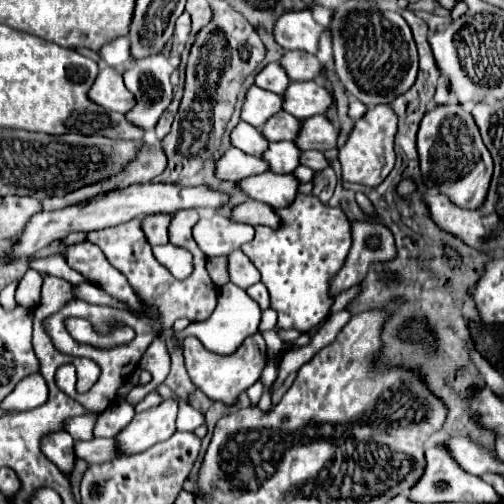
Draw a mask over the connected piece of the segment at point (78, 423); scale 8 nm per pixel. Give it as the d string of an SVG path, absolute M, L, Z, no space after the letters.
M87 412L85 416L75 416L65 420L63 430L69 432L75 440L91 440L93 438L93 426L99 418L99 412Z

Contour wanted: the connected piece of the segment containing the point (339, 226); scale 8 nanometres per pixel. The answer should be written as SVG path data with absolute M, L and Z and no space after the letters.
M297 194L293 204L275 212L281 218L279 228L255 226L255 238L241 250L255 264L269 290L271 308L279 314L277 326L307 332L329 314L333 304L327 296L329 278L339 272L349 254L351 226L343 210L323 204L315 194Z

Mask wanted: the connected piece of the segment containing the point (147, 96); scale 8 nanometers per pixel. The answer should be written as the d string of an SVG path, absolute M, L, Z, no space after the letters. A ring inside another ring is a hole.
M163 54L159 56L149 56L147 60L137 60L137 64L131 64L129 70L123 74L125 86L127 90L133 94L135 98L135 106L125 112L125 118L141 128L141 130L151 130L155 128L159 116L163 114L163 110L171 104L173 98L173 86L171 86L171 74L173 74L173 66L165 60Z

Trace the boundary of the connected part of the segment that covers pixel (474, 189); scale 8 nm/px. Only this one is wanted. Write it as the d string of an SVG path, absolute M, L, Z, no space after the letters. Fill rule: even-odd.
M437 104L427 110L417 134L417 150L421 152L423 180L429 188L447 194L461 208L481 206L493 174L493 160L481 140L473 114L463 112L461 104Z

